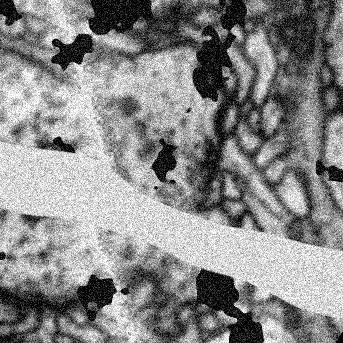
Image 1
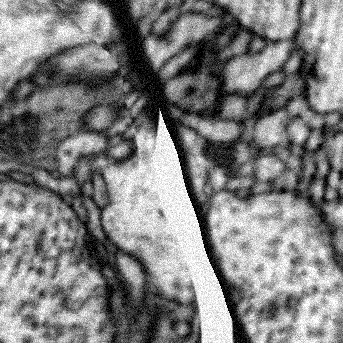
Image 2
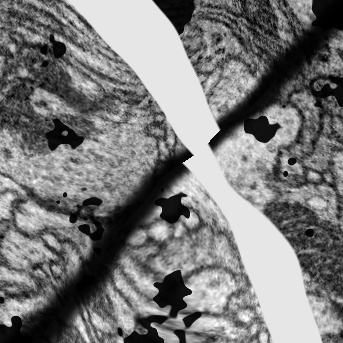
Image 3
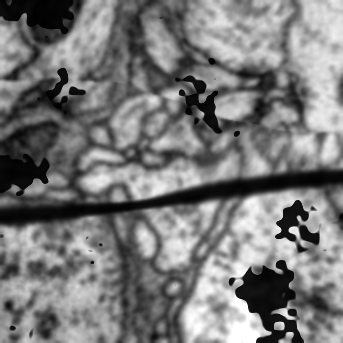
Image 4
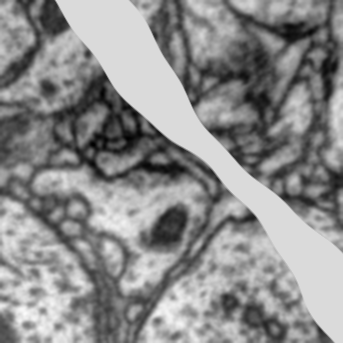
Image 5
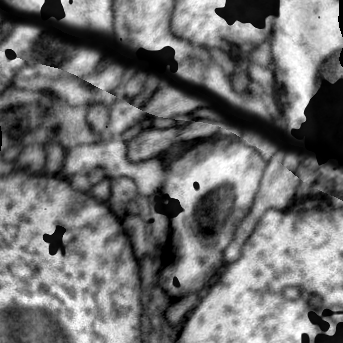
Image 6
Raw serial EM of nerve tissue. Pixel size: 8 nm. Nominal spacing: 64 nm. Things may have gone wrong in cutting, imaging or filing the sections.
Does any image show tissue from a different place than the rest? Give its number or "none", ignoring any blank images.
3

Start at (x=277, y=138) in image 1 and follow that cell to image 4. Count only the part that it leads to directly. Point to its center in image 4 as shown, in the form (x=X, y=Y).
(x=157, y=123)

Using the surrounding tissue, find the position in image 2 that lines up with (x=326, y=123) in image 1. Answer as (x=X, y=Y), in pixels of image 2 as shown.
(x=100, y=33)

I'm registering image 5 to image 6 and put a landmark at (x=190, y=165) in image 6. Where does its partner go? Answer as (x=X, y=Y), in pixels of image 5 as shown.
(x=138, y=196)

